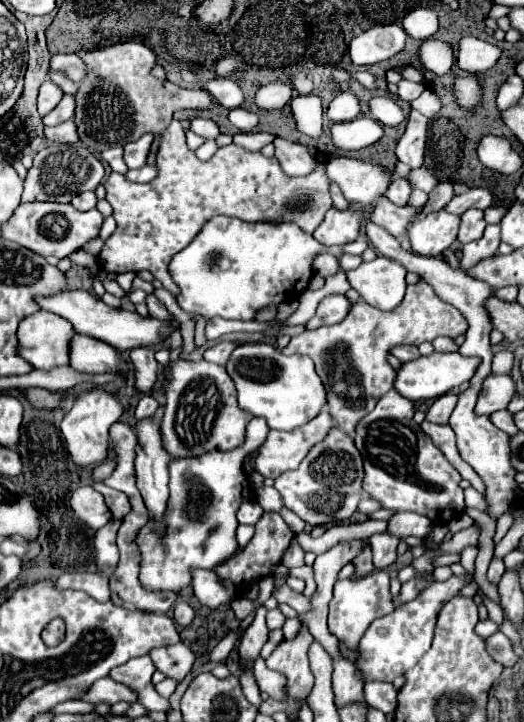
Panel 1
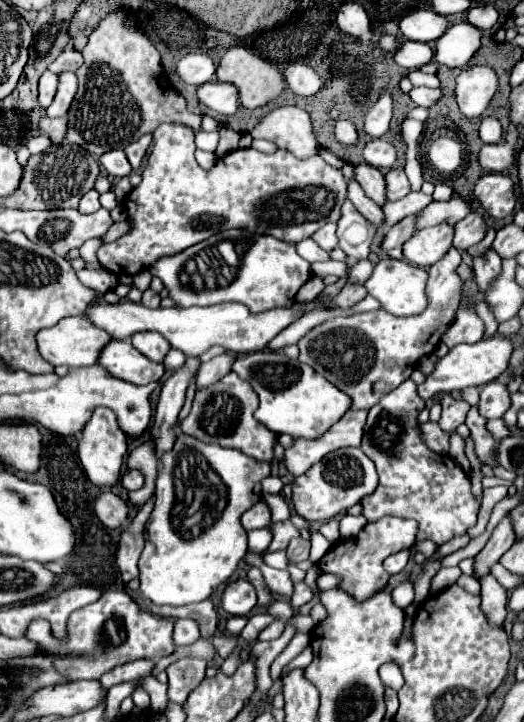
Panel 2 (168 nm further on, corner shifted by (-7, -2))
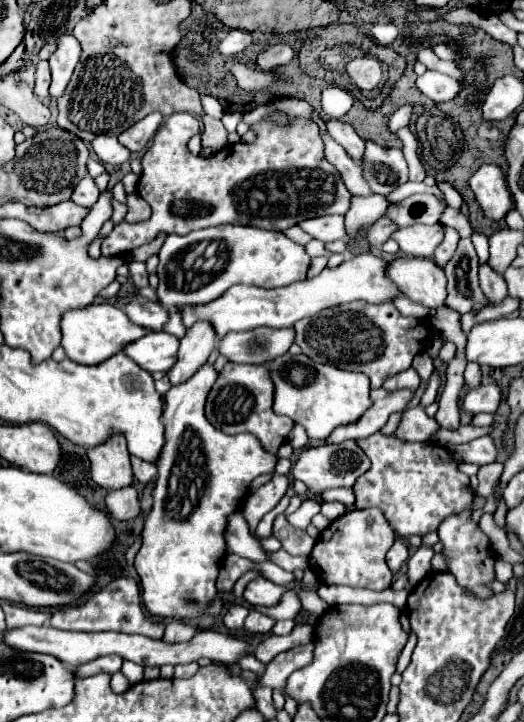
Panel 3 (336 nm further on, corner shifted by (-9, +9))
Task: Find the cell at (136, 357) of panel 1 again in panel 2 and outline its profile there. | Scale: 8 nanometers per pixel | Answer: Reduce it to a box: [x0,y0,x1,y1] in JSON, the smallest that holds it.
[130,331,170,361]

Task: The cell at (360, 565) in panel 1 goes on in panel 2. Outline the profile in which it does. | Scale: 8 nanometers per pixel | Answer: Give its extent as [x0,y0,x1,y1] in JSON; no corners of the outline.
[318,517,418,601]

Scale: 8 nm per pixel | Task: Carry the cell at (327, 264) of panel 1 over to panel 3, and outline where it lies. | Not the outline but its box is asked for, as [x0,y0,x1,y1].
[286,226,312,246]

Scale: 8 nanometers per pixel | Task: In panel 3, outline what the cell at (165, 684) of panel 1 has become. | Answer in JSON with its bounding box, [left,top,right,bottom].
[122,662,144,686]

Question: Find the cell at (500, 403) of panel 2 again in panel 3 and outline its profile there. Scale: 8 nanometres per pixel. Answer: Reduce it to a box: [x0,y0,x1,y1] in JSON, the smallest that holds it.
[464,384,502,414]

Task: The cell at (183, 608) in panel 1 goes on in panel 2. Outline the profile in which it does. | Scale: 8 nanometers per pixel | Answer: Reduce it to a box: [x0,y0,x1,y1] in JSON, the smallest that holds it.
[174,619,200,645]

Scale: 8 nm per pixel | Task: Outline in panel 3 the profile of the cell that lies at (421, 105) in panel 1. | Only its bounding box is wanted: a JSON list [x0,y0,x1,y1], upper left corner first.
[388,104,412,132]

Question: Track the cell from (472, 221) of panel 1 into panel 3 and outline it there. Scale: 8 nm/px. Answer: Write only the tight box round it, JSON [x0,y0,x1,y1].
[440,208,474,238]

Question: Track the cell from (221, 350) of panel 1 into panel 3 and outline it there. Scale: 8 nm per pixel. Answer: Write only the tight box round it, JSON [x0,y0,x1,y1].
[134,362,278,622]

